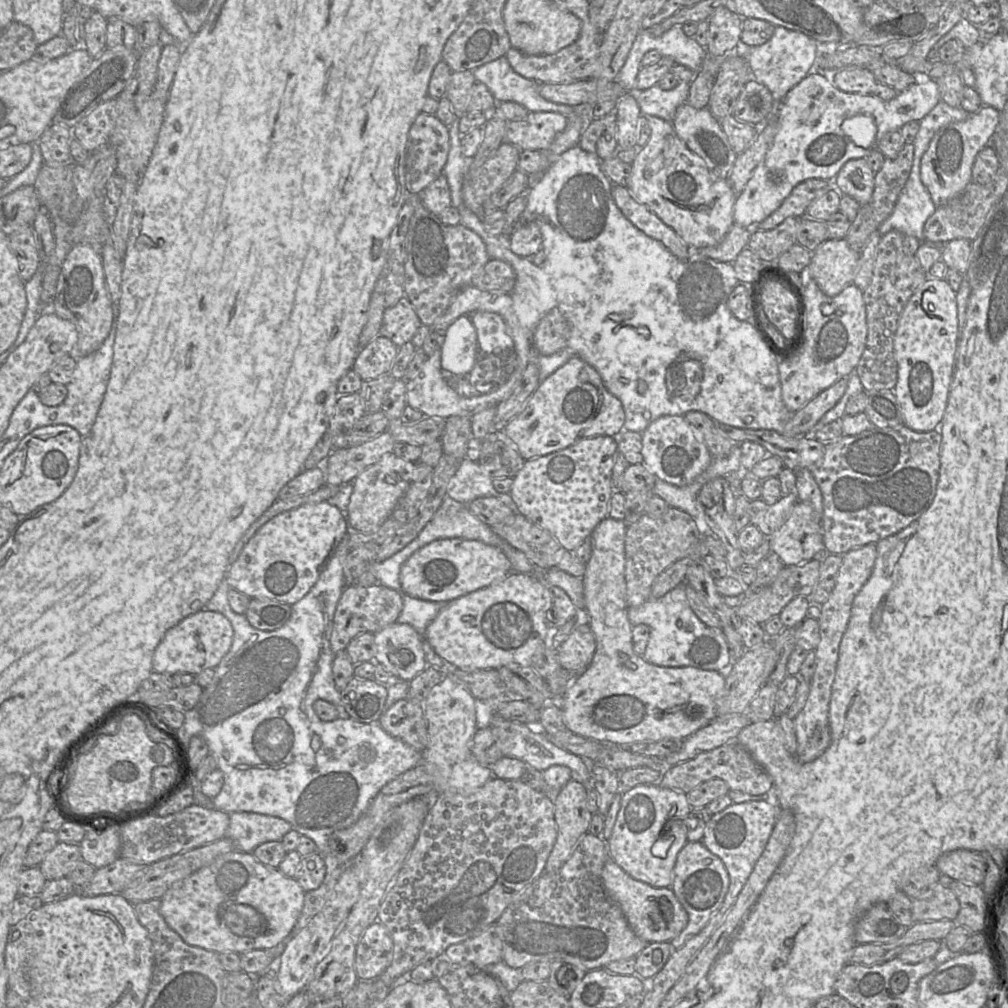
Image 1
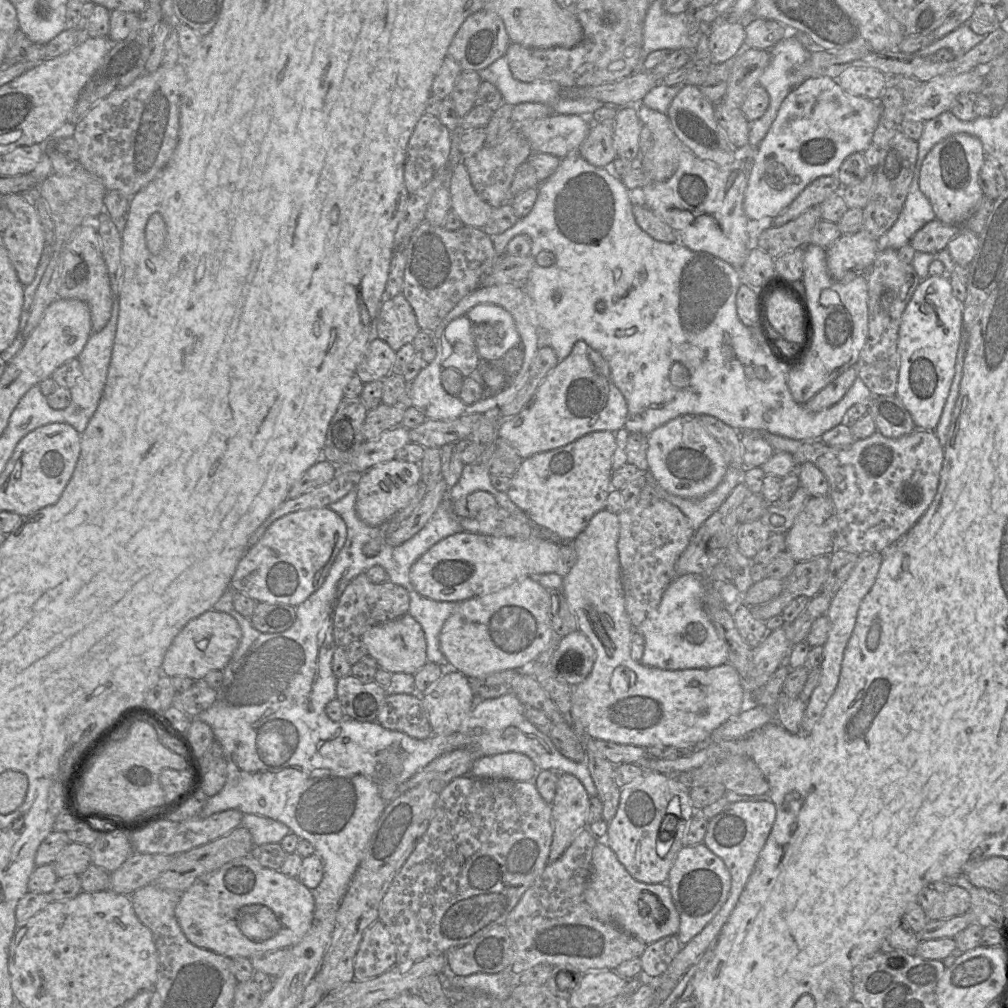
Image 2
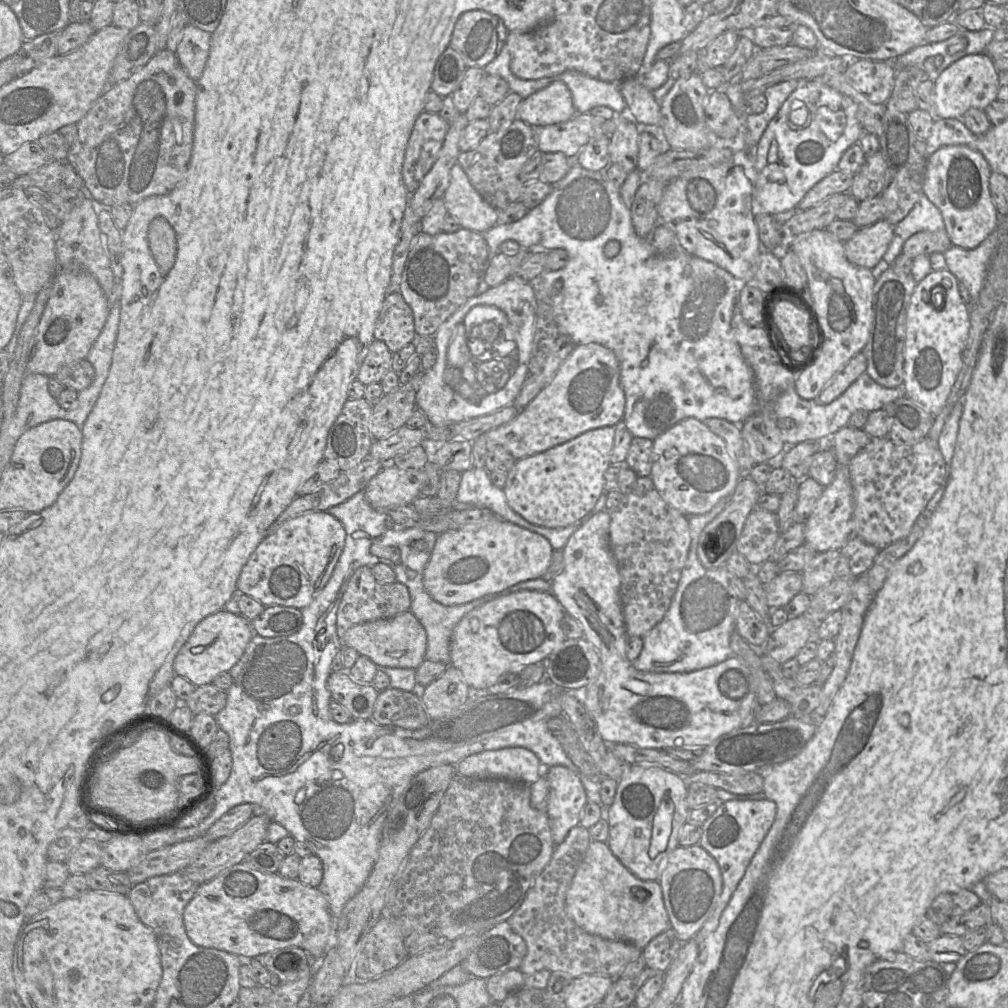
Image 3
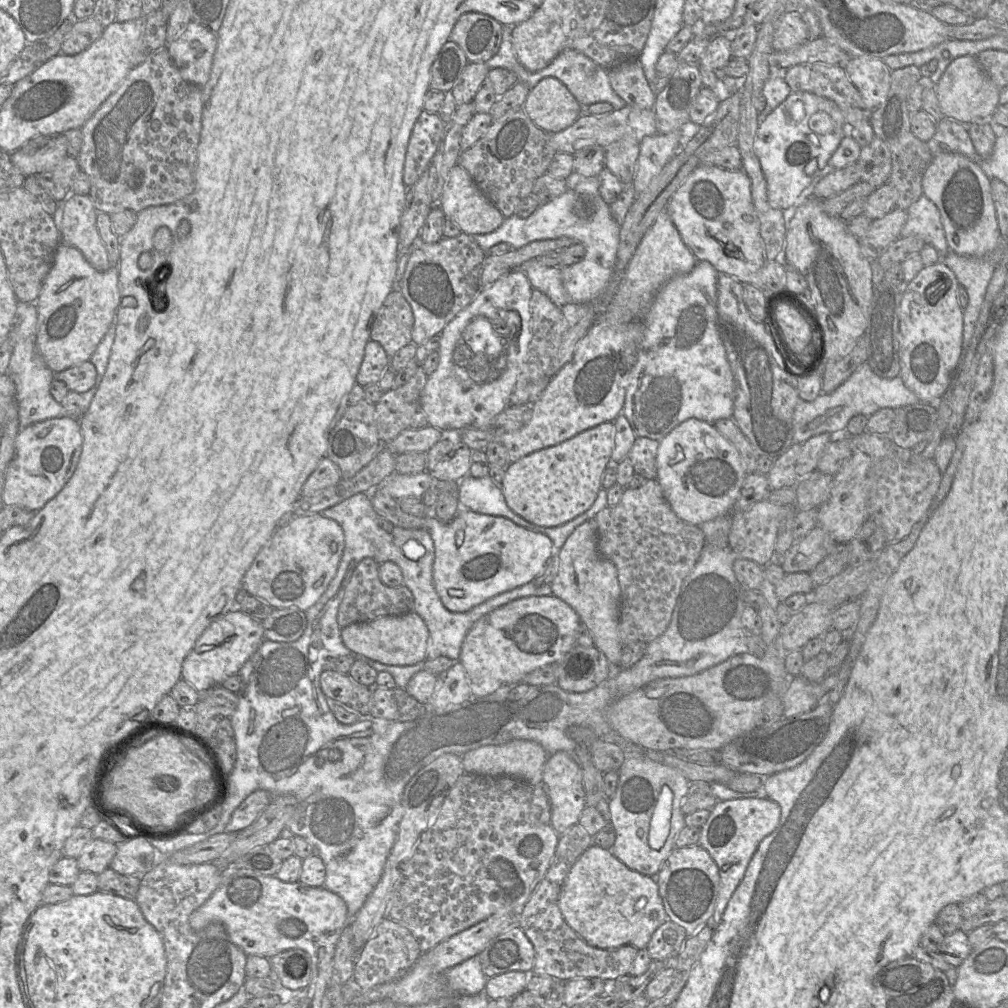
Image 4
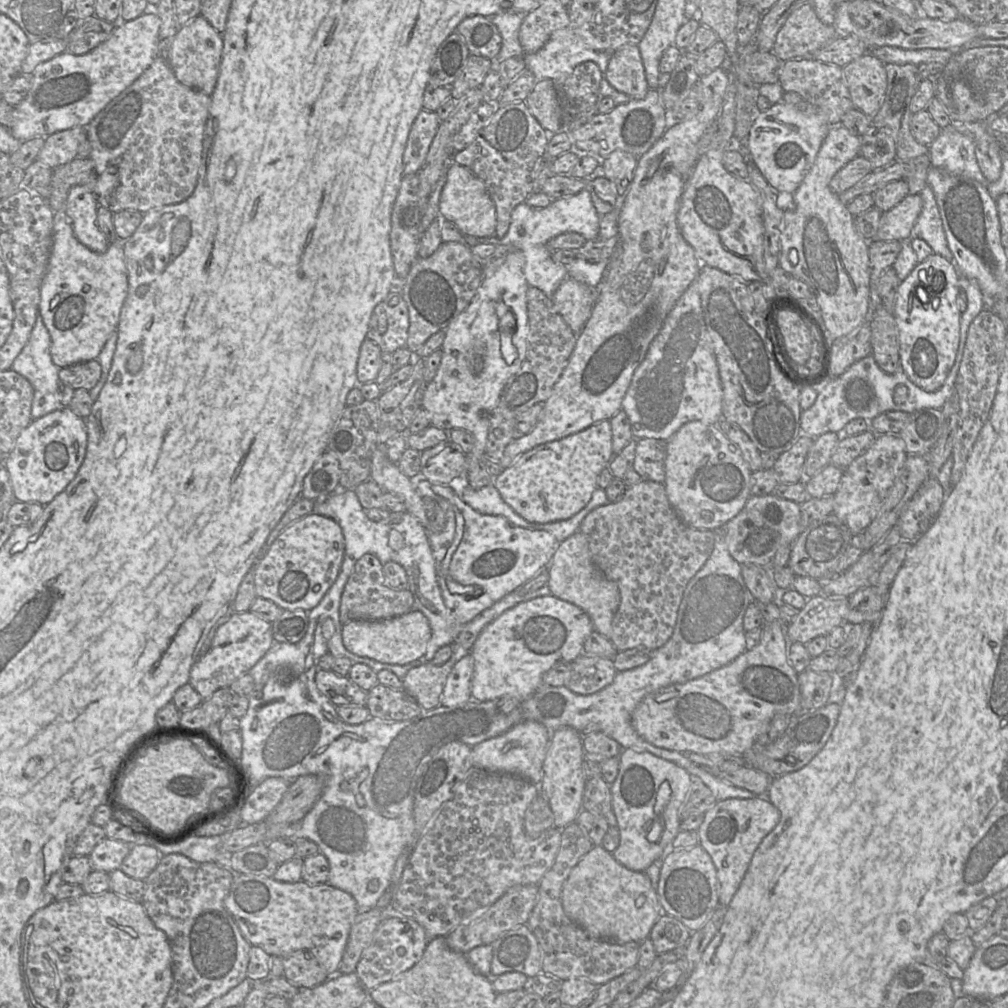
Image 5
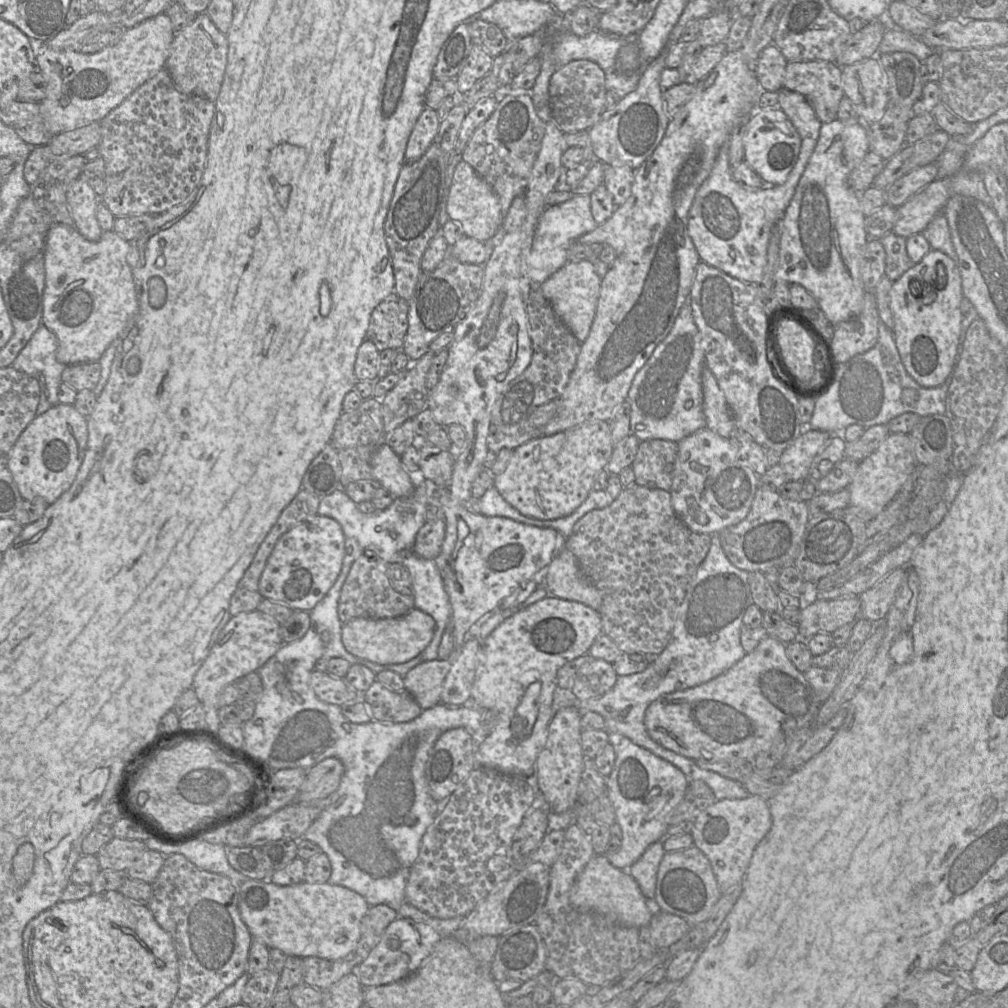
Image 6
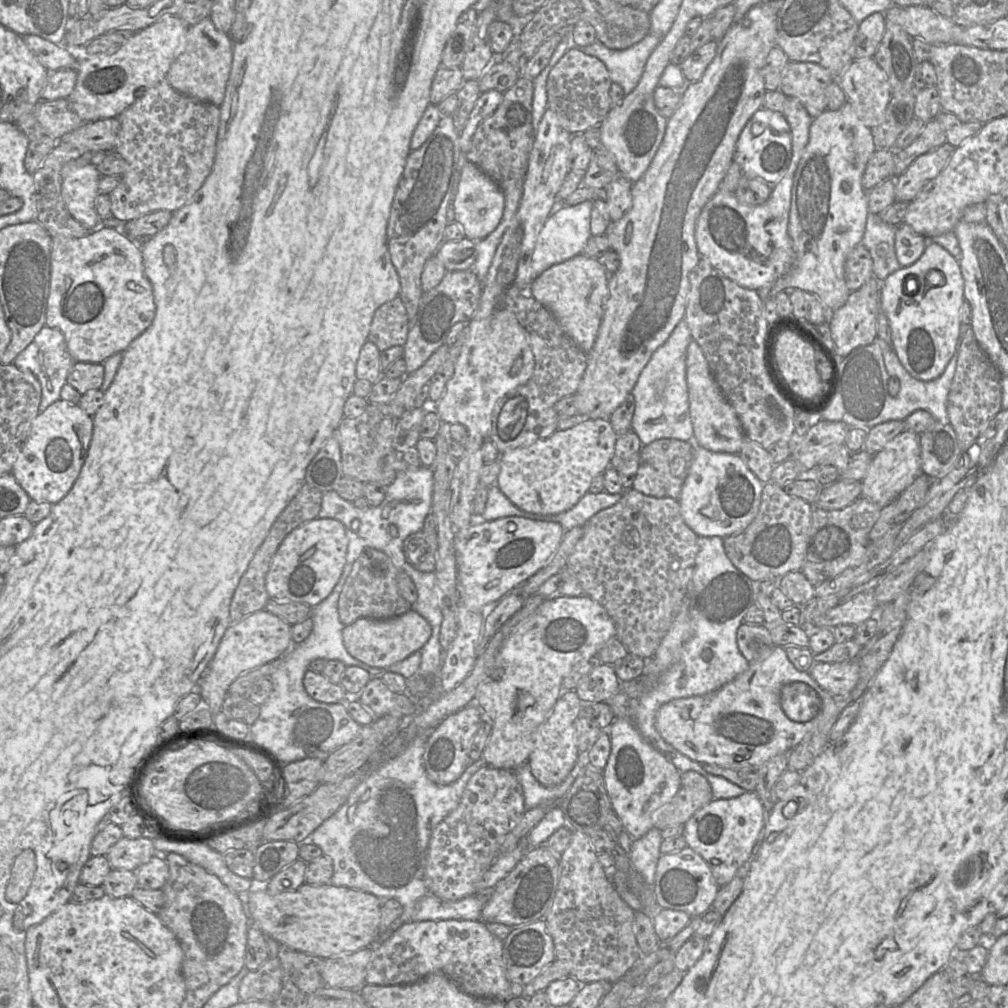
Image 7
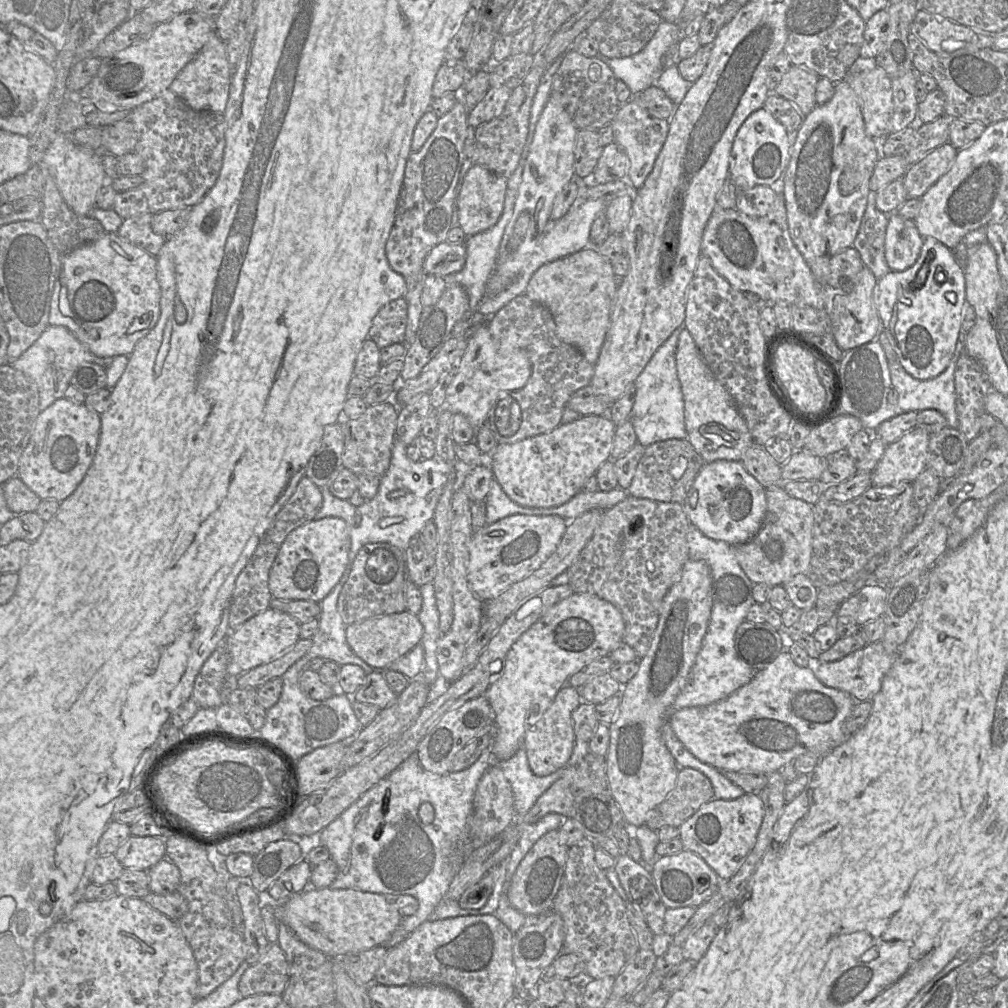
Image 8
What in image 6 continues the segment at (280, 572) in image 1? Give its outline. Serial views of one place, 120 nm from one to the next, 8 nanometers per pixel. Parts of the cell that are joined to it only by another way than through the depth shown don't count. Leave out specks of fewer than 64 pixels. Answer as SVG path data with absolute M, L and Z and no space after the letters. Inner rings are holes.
M319 514L298 522L272 550L259 580L259 593L293 611L310 612L334 585L344 558L344 534L333 518Z

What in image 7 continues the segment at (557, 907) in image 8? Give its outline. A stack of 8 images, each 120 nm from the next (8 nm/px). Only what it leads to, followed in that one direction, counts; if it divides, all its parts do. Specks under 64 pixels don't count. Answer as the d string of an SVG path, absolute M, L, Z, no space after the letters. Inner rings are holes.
M573 832L567 849L559 858L559 880L550 909L544 920L551 935L556 959L571 962L570 976L584 983L605 981L615 983L623 978L642 955L635 937L635 911L619 896L605 869L598 860L590 836Z

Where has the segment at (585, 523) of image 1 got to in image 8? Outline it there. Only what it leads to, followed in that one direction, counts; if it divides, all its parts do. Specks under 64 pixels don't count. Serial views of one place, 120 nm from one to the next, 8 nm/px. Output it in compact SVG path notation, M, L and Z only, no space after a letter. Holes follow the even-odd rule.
M586 415L576 421L560 424L548 433L515 443L498 444L492 454L487 456L487 463L493 471L494 479L507 496L518 505L529 508L560 506L582 491L586 481L595 475L603 463L611 459L616 427L612 419L602 415Z

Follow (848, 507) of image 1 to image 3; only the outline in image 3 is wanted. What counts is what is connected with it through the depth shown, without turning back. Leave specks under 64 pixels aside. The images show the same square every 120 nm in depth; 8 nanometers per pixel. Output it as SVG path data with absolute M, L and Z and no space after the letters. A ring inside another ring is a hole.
M888 437L873 438L852 458L849 472L853 488L853 535L879 550L909 534L933 495L940 488L946 488L949 477L949 467L937 446L937 441L927 437L912 445L897 445Z

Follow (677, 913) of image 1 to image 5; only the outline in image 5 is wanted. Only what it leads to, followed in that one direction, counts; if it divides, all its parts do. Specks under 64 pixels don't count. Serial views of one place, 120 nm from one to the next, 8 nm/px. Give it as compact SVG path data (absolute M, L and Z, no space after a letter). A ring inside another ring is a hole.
M593 846L571 870L562 888L561 901L567 917L591 937L618 944L642 943L663 914L647 875L625 868L602 846Z

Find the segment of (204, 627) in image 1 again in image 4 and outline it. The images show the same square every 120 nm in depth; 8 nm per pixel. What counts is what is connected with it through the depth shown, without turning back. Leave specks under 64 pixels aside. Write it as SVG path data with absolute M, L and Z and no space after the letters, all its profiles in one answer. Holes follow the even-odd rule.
M238 608L214 620L202 633L182 663L181 677L198 693L221 686L227 678L239 674L240 669L264 641L262 621L258 621Z

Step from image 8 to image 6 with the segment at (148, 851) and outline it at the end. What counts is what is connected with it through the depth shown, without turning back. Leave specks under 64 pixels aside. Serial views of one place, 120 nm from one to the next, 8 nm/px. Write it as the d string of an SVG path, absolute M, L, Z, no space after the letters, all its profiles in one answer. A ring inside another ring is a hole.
M114 837L96 856L101 869L126 872L146 850L145 841Z

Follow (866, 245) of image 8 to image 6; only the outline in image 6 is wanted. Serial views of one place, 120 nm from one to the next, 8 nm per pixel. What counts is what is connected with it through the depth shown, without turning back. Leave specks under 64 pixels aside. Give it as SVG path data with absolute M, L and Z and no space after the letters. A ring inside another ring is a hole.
M891 231L879 238L879 241L886 252L885 276L891 281L896 281L914 265L907 254L906 238Z

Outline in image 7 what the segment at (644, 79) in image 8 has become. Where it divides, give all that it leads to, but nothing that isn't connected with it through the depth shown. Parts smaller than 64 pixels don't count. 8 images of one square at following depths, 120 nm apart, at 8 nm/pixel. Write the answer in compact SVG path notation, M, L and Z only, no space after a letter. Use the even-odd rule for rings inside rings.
M649 33L640 42L625 50L609 49L597 40L580 50L604 63L611 81L618 83L624 94L628 95L638 85L644 67L660 41L661 38Z

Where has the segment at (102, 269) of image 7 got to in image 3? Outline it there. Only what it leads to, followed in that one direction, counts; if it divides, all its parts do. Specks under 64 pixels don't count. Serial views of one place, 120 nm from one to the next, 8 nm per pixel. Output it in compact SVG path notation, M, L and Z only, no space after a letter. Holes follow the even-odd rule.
M58 272L41 316L26 372L54 377L63 367L84 360L101 333L110 303L97 279L88 272Z

